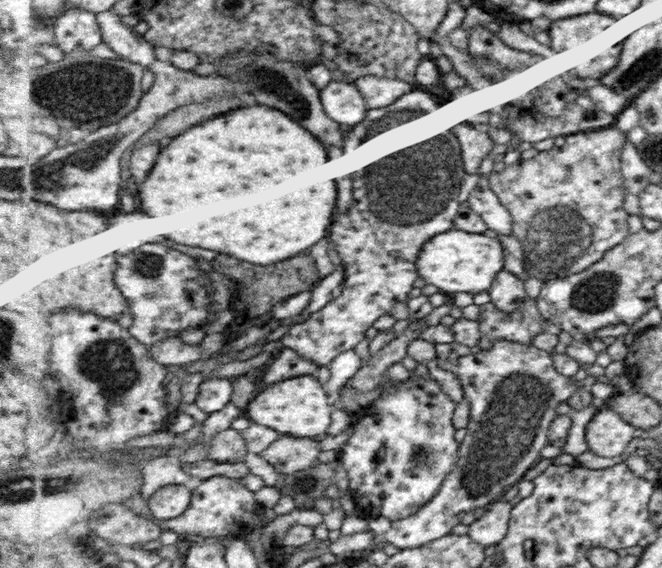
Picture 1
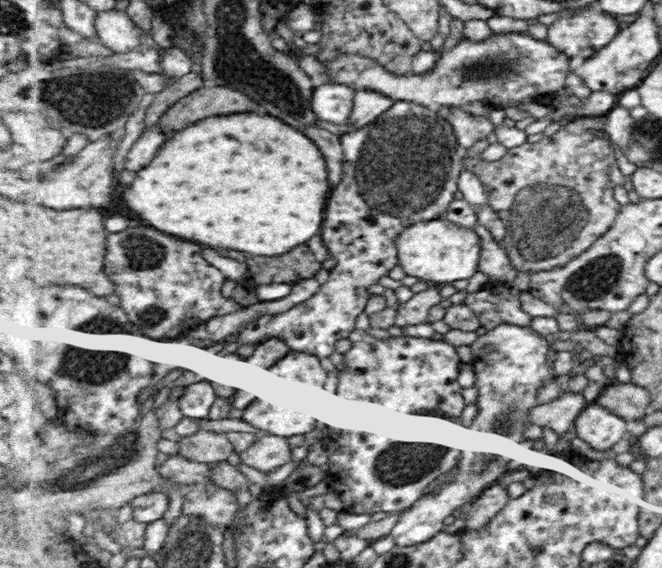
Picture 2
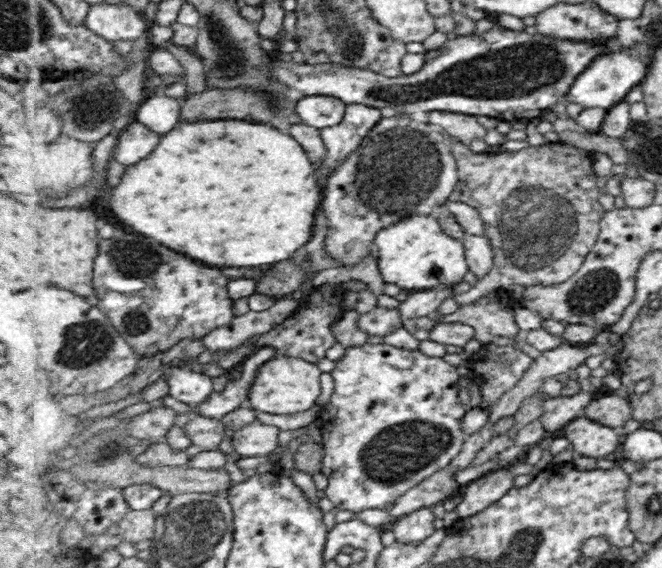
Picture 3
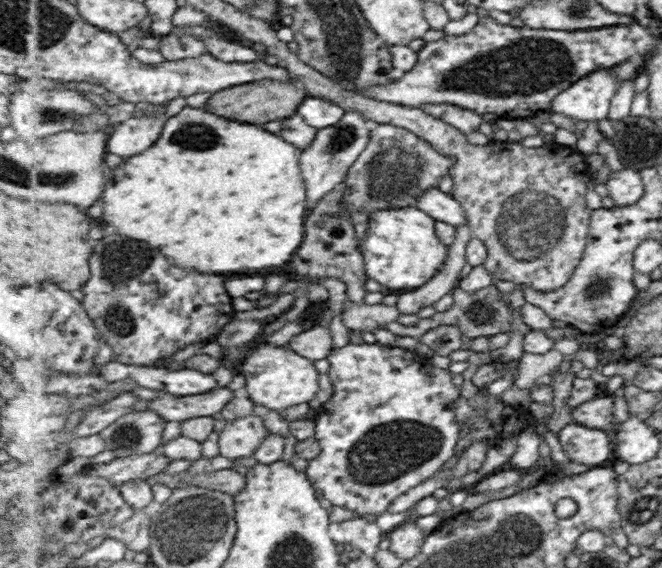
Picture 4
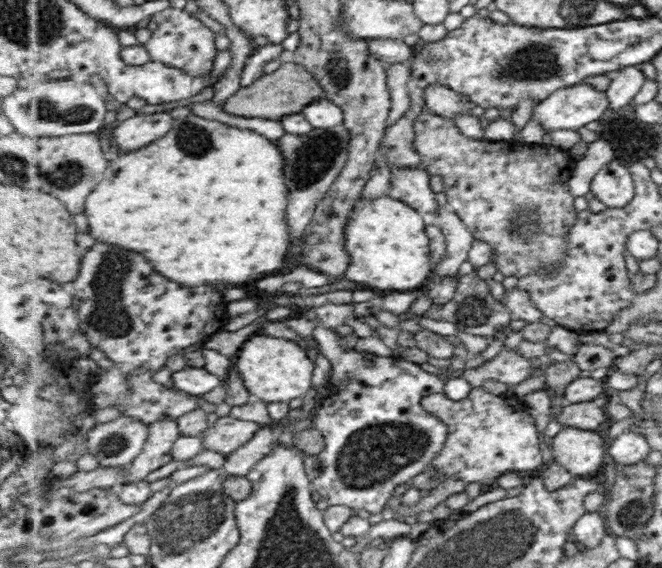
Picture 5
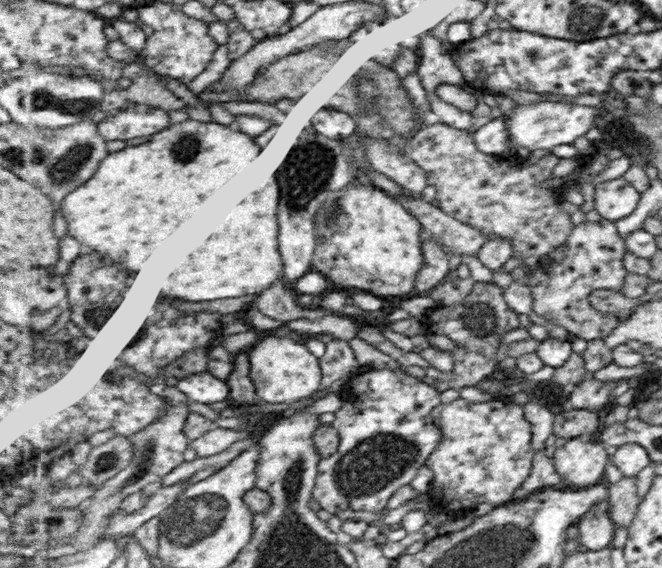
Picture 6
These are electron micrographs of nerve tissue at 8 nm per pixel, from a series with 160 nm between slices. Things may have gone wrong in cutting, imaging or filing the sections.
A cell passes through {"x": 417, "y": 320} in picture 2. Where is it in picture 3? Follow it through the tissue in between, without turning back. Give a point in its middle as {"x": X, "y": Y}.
{"x": 420, "y": 304}

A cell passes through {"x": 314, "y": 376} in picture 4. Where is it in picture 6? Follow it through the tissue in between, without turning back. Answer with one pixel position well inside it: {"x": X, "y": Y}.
{"x": 286, "y": 372}

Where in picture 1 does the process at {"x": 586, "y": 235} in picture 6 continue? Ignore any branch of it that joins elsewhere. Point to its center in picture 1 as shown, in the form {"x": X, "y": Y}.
{"x": 618, "y": 290}

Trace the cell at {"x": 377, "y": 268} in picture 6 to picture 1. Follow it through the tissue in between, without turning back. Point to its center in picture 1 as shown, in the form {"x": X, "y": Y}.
{"x": 458, "y": 262}

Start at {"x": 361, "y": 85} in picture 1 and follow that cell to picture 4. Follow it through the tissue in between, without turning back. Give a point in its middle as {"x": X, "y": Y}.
{"x": 337, "y": 148}

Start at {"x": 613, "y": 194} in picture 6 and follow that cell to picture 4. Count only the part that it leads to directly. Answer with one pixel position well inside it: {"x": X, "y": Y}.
{"x": 627, "y": 188}

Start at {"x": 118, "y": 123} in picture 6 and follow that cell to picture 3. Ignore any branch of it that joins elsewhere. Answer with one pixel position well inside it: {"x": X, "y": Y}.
{"x": 137, "y": 141}

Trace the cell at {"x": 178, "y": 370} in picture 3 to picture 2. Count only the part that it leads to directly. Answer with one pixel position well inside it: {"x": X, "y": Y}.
{"x": 197, "y": 401}

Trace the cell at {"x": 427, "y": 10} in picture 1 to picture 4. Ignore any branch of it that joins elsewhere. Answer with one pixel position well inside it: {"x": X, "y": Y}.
{"x": 399, "y": 16}

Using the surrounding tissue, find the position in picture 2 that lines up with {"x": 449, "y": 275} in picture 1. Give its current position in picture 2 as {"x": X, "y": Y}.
{"x": 449, "y": 262}

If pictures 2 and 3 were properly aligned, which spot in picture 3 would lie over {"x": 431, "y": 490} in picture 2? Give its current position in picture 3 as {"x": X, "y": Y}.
{"x": 433, "y": 483}

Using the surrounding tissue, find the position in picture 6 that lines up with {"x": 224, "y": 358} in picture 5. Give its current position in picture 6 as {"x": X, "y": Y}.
{"x": 235, "y": 369}

